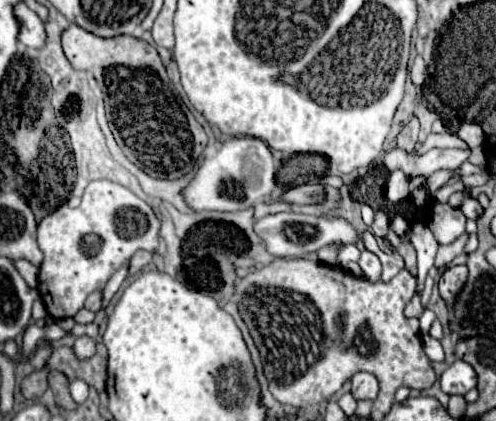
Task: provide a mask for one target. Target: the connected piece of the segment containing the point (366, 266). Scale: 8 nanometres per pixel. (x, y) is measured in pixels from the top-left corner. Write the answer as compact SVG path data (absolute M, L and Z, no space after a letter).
M363 249L363 251L361 251L359 265L361 265L361 269L365 271L365 279L369 279L369 281L373 281L373 283L379 279L379 275L381 275L381 261L379 261L379 257L377 257L375 253Z

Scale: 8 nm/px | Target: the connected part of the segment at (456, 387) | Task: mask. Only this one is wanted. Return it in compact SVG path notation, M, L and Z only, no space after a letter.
M457 359L441 375L441 389L447 395L465 395L469 389L477 387L477 375L471 365Z

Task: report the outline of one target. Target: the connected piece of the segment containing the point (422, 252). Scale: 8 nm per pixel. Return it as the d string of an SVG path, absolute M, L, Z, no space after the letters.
M413 223L411 227L411 243L417 251L417 295L423 291L423 281L427 277L427 271L433 267L435 253L439 243L435 241L433 233L423 223Z

